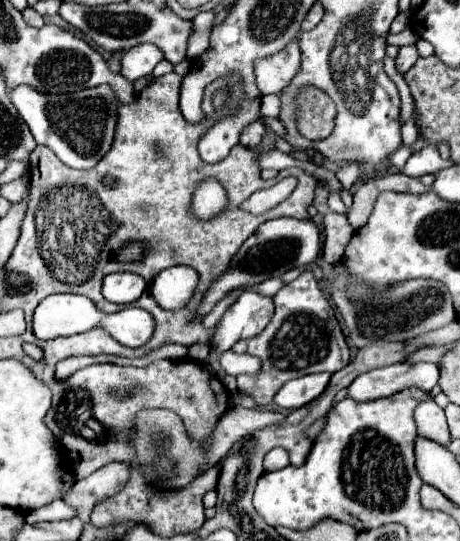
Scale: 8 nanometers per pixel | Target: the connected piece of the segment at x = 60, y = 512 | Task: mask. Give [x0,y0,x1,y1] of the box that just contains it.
[25,502,76,524]

